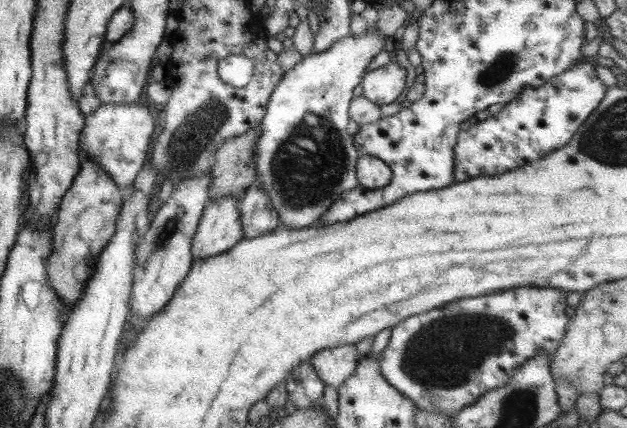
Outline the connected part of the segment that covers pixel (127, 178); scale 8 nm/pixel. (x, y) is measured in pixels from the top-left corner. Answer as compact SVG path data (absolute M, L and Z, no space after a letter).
M103 103L84 119L79 138L82 159L93 159L117 187L132 185L147 157L149 137L153 133L153 120L147 107L140 103Z

